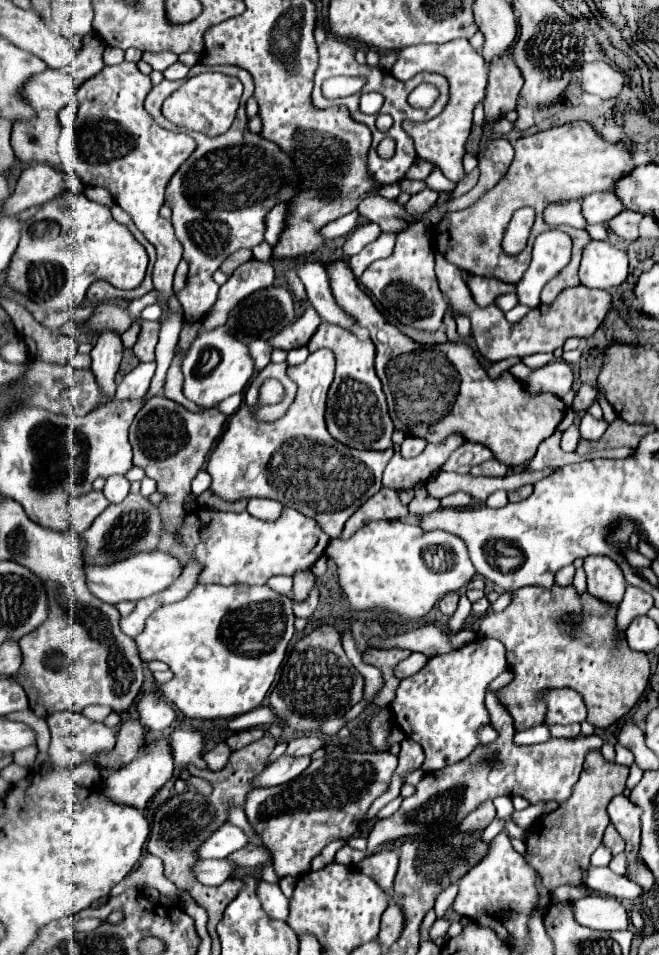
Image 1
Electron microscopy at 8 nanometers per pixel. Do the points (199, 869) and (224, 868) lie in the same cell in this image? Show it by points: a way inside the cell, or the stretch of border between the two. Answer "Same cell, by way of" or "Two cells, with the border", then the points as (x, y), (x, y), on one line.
Same cell, by way of (200, 868)

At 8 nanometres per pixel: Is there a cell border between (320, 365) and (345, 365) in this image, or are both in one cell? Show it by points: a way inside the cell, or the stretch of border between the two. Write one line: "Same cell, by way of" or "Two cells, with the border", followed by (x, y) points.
Two cells, with the border (309, 354), (319, 349), (330, 349), (335, 354), (335, 378), (328, 390), (325, 421), (328, 432), (333, 436), (333, 439), (346, 445)

